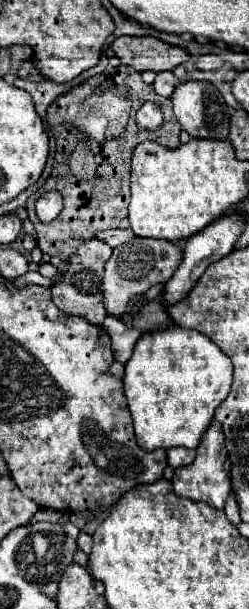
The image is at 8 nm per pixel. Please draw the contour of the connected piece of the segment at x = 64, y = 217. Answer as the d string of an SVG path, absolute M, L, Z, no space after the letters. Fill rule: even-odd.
M122 65L122 69L124 69L124 91L118 91L118 93L130 95L130 99L134 99L134 109L136 109L138 105L146 103L146 101L154 101L154 103L158 103L158 105L162 107L162 111L164 111L164 125L162 125L162 129L158 129L156 133L154 133L154 131L140 131L140 129L136 127L134 119L130 119L130 127L126 127L124 135L118 135L118 139L112 139L110 143L102 143L102 145L100 145L100 143L94 143L92 139L84 139L82 131L78 131L78 127L76 127L74 121L66 121L66 117L72 117L74 109L80 109L80 105L84 103L84 97L86 97L86 95L84 95L84 91L82 91L82 85L70 89L68 93L64 93L64 95L60 95L60 97L56 97L56 101L48 105L48 109L46 109L46 119L48 119L48 125L50 125L52 137L54 137L54 141L56 141L54 167L52 167L52 173L50 173L50 177L46 179L46 183L44 183L36 193L32 193L30 199L26 201L28 217L30 217L30 221L32 221L34 227L36 227L38 247L40 247L42 253L48 255L48 257L60 257L62 261L68 261L68 257L74 255L74 251L76 251L84 241L88 241L90 237L94 237L98 231L118 229L118 227L128 227L130 157L132 157L134 147L136 147L138 143L146 141L146 139L148 139L148 141L156 141L156 143L160 143L160 145L164 145L164 147L170 147L170 149L174 149L174 147L180 145L180 139L178 139L180 125L178 125L178 121L176 121L176 117L174 117L174 113L172 113L172 103L170 103L170 99L156 95L156 93L152 91L152 87L146 85L146 83L140 79L140 73L138 73L138 71L128 69L128 67L124 67L124 65ZM50 189L62 193L62 197L64 197L64 209L60 211L60 215L58 215L54 221L50 221L50 223L42 223L42 221L36 217L34 203L36 203L36 199L38 199L44 191L50 191Z

